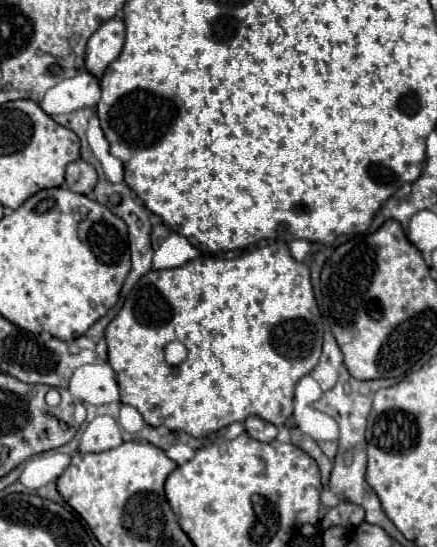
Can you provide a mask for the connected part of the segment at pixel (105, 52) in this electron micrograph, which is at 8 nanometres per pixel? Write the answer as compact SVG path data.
M109 19L91 35L85 53L85 67L95 77L101 77L105 67L117 59L125 41L125 25L121 19Z

